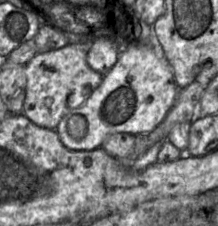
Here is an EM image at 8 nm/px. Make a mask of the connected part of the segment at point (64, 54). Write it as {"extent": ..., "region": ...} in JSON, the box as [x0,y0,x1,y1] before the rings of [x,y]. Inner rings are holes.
{"extent":[22,43,104,130],"region":[[[69,43],[60,49],[37,53],[25,65],[27,82],[22,114],[40,127],[55,130],[70,109],[81,107],[104,77],[87,64],[88,50],[85,43]]]}

